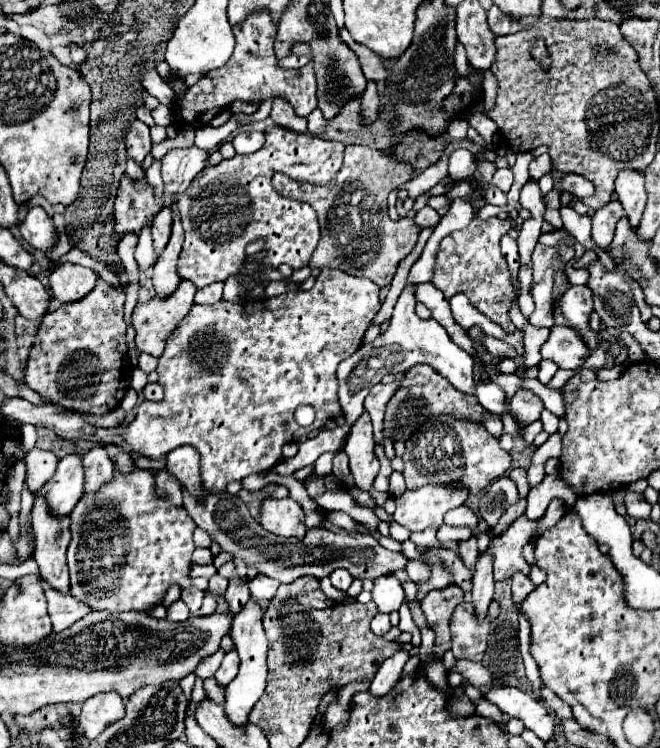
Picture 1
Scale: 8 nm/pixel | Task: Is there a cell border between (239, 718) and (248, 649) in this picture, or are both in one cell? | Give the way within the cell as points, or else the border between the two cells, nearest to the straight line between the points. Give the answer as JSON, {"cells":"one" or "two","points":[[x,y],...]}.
{"cells":"one","points":[[248,685],[259,655]]}

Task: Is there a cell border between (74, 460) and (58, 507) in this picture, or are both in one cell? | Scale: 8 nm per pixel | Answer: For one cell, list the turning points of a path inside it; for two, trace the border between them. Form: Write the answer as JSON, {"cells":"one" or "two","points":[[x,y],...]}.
{"cells":"one","points":[[64,484]]}

